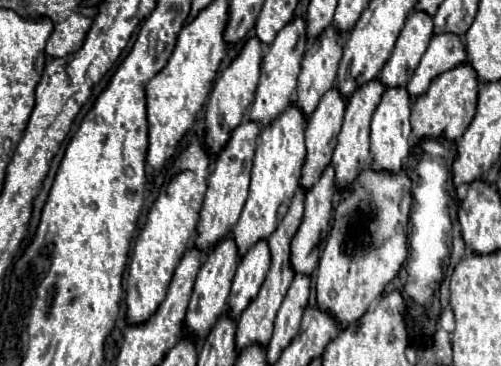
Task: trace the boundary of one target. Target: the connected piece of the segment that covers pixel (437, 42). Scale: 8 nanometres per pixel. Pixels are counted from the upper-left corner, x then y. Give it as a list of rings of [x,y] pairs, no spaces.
[[[433,35],[425,55],[421,57],[421,63],[417,65],[413,77],[407,85],[407,93],[409,93],[411,101],[421,97],[437,75],[461,65],[463,61],[465,61],[465,45],[463,45],[461,37]]]

